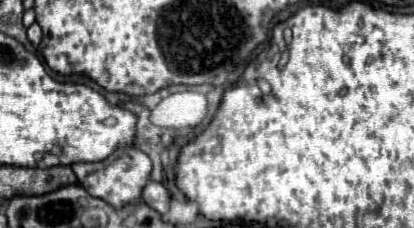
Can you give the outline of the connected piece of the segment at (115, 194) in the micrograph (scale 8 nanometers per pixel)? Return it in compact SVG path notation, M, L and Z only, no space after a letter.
M121 146L101 162L75 162L71 164L71 170L75 172L79 184L91 196L101 198L107 204L113 204L113 208L121 208L121 204L133 204L141 198L141 190L149 180L151 160L149 156L145 156L145 152L141 152L135 146Z

